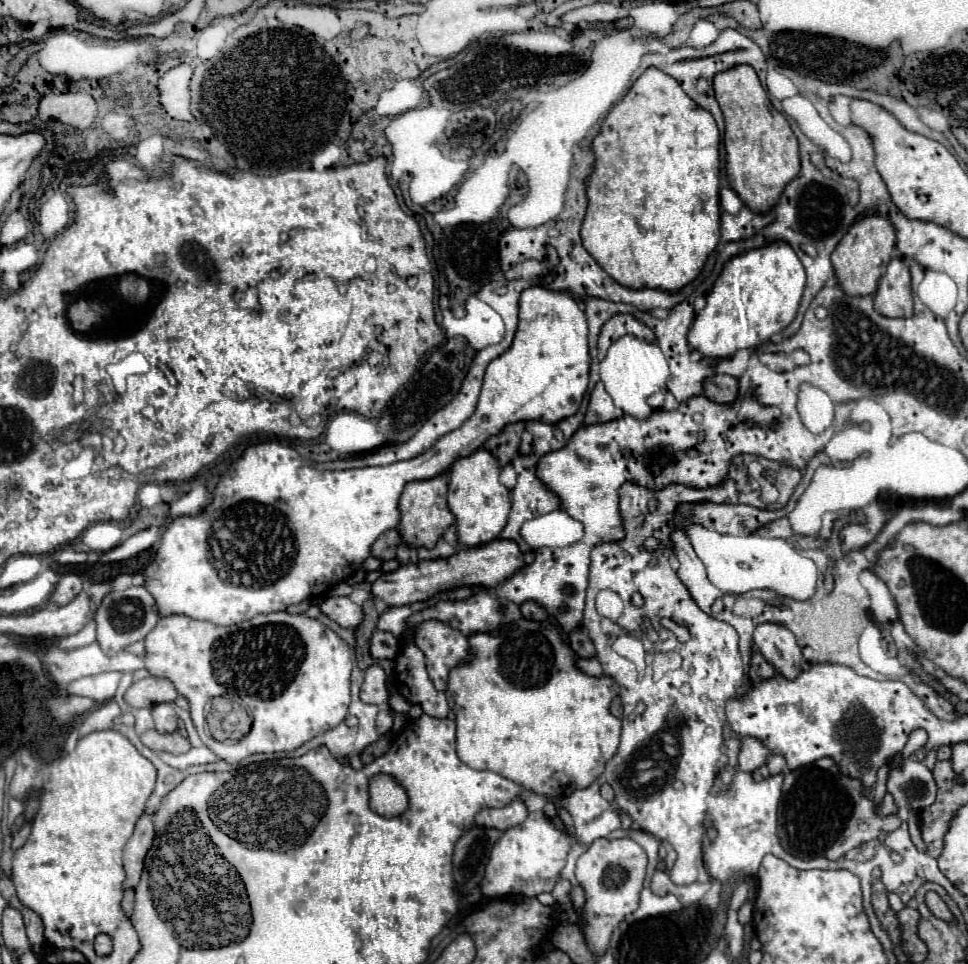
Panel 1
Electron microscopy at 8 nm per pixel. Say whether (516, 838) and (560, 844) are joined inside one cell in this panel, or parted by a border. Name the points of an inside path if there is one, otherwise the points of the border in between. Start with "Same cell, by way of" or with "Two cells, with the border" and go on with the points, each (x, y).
Same cell, by way of (559, 846)

